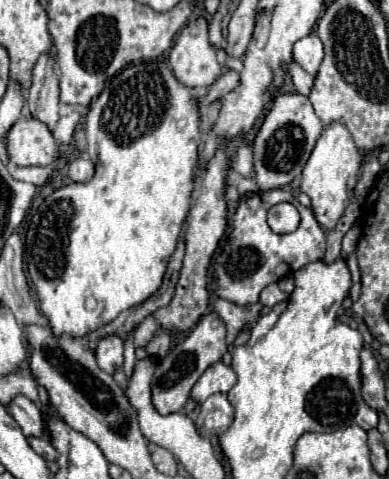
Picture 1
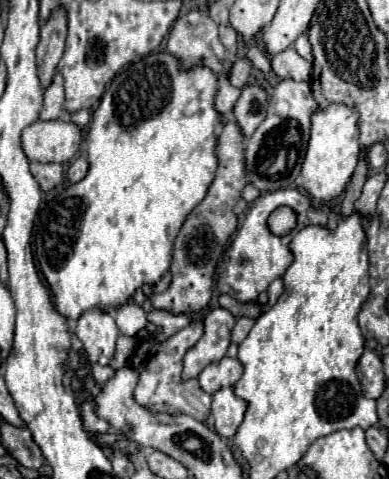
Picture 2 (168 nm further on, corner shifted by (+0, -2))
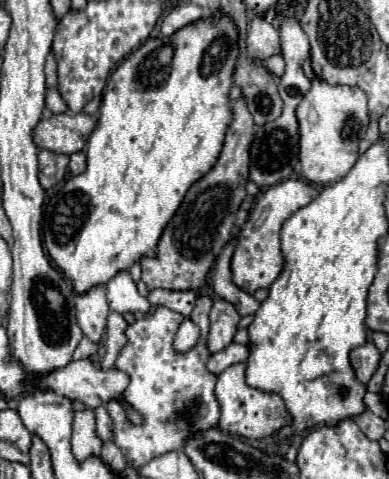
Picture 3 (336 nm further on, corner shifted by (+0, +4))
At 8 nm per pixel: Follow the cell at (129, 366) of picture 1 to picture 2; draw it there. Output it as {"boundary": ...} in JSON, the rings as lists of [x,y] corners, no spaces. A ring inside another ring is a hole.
{"boundary":[[[127,301],[115,309],[115,321],[123,335],[133,337],[137,335],[137,331],[141,331],[147,325],[147,315],[141,305]]]}

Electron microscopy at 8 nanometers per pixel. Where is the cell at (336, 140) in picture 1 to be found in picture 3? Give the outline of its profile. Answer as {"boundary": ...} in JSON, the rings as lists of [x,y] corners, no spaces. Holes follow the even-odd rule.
{"boundary":[[[313,79],[309,93],[297,107],[299,119],[299,161],[307,181],[327,185],[343,179],[357,161],[359,141],[365,137],[369,115],[367,97],[359,87],[327,85],[321,79]]]}

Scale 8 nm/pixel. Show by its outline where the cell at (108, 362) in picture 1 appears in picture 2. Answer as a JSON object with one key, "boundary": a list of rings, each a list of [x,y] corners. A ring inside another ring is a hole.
{"boundary":[[[95,307],[95,309],[85,311],[77,319],[75,335],[81,339],[91,363],[107,365],[109,359],[113,357],[115,341],[119,337],[119,329],[115,325],[113,315]]]}

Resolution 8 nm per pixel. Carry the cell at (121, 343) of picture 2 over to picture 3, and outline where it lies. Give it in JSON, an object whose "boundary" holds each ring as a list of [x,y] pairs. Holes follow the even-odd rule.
{"boundary":[[[111,313],[109,315],[109,321],[107,321],[107,341],[105,341],[107,353],[101,359],[101,369],[111,369],[115,365],[115,357],[119,357],[123,345],[127,343],[127,335],[125,335],[127,325],[129,323],[123,319],[123,315],[119,315],[119,313]]]}

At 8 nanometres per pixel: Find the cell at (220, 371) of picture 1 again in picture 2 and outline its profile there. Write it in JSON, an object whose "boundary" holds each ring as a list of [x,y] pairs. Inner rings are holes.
{"boundary":[[[223,357],[217,363],[207,365],[201,375],[199,375],[199,385],[203,387],[203,391],[207,391],[209,395],[213,395],[219,387],[231,387],[239,381],[243,373],[243,365],[239,359],[233,357]]]}

